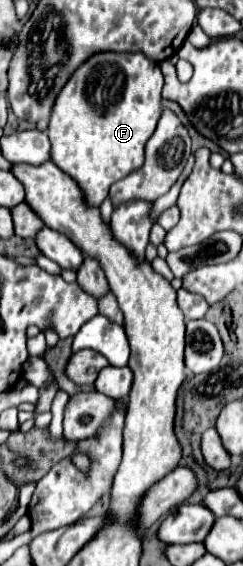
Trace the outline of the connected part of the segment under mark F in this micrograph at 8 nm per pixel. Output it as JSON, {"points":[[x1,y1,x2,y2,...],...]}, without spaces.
{"points":[[97,53,75,71,61,95,57,95,47,129,51,161,79,185,87,205,99,207,115,181,143,165,145,143,163,111,161,87,161,69,145,55]]}

